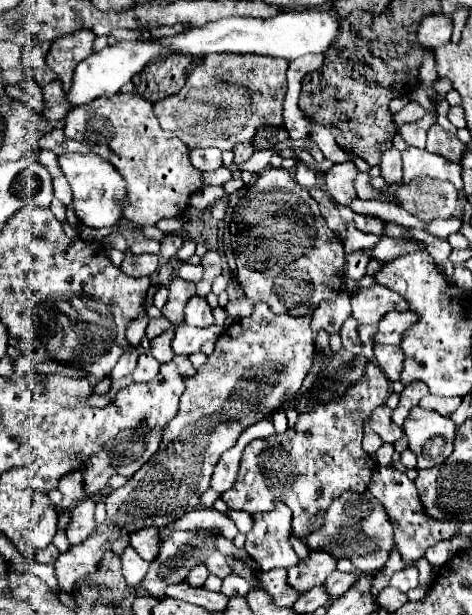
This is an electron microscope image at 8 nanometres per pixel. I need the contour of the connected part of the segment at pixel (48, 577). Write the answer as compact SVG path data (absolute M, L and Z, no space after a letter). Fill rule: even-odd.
M30 561L29 571L42 579L51 591L57 591L57 579L53 565L38 564L36 561Z

